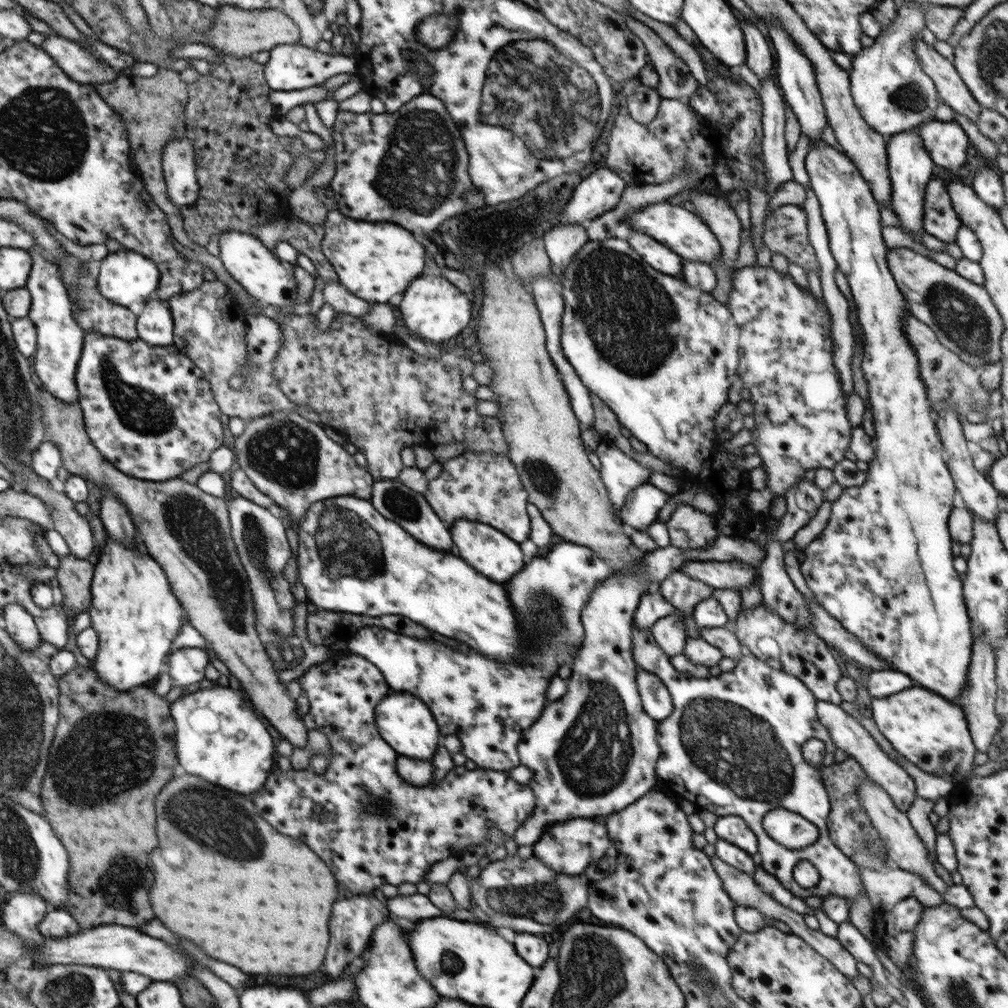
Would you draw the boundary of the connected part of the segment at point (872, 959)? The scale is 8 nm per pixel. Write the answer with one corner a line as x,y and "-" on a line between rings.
849,920
839,925
836,936
846,950
860,963
868,964
872,969
872,980
881,987
890,986
886,979
884,967
874,953
868,939

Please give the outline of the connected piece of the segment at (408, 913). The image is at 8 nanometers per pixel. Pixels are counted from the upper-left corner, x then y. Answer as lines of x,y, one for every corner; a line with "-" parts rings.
388,892
389,912
396,914
399,918
406,918
412,922
421,918
432,918
433,916
446,916
432,901
421,893
404,896

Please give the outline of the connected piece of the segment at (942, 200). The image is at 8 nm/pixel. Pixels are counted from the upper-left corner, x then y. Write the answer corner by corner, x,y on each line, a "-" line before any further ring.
930,179
925,191
924,221
922,221
924,231
944,243
956,242
962,223
955,214
946,182

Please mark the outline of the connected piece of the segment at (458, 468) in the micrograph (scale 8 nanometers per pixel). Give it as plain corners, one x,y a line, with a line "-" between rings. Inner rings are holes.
464,451
460,456
441,463
439,475
427,484
423,498
448,527
457,520
476,520
503,532
519,545
531,533
527,513
527,492
511,459
492,451

